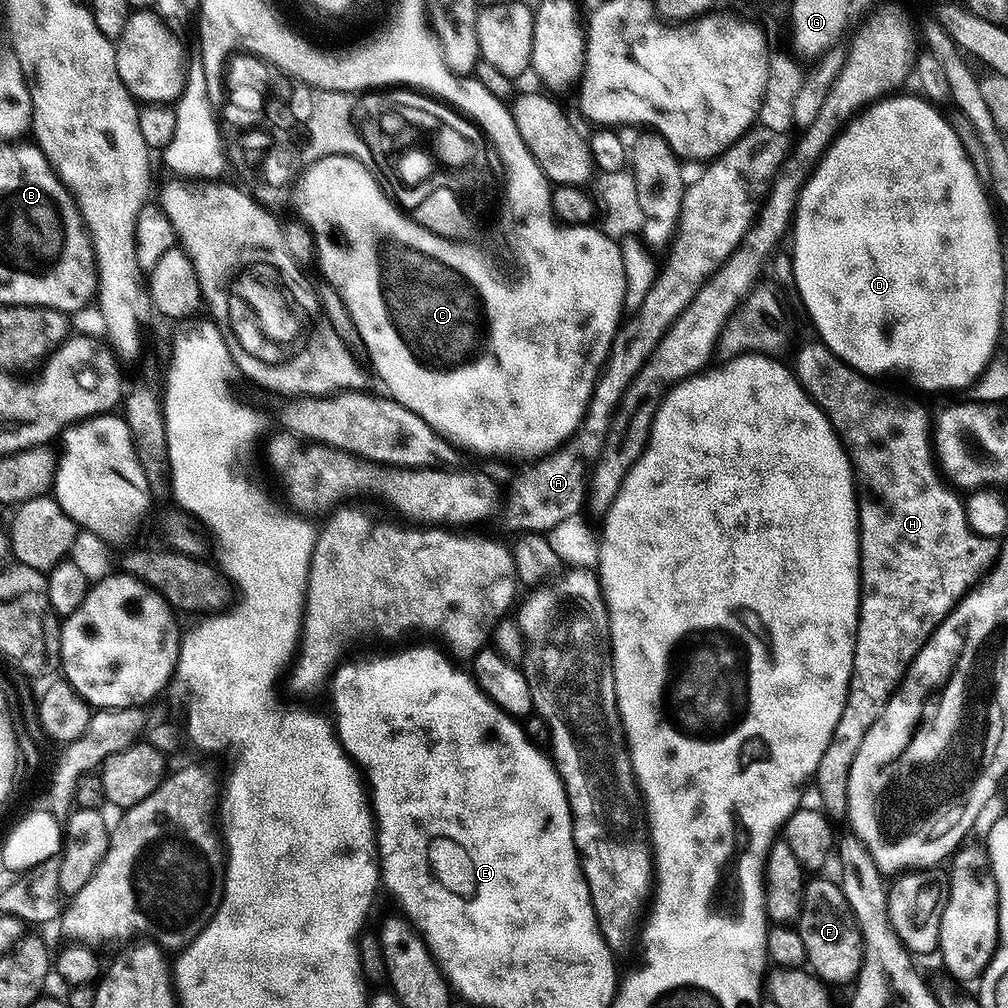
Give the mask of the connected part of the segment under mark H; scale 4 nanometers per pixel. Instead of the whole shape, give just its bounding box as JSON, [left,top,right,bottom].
[794,342,1001,822]

